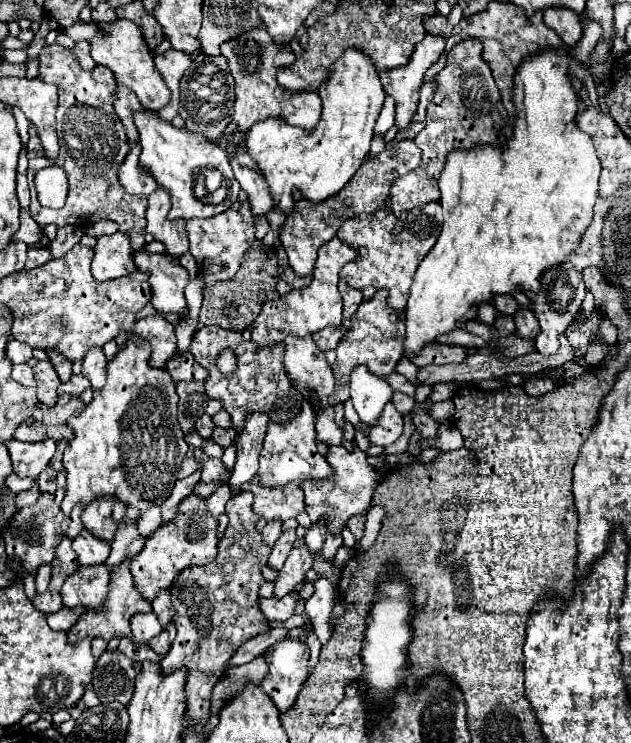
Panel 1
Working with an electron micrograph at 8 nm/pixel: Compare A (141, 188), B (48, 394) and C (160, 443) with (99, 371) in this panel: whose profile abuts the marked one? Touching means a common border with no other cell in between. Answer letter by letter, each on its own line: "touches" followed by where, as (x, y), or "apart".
A: apart
B: apart
C: touches (105, 378)

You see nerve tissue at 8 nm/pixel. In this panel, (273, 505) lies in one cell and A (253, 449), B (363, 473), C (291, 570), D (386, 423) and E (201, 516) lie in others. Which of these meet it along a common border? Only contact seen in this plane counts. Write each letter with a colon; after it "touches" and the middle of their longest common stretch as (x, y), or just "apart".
A: touches (247, 482)
B: touches (304, 497)
C: apart
D: apart
E: apart

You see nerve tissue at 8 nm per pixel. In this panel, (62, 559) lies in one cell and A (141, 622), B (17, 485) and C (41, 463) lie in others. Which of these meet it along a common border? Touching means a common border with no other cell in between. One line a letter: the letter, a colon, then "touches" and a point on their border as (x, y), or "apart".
A: apart
B: apart
C: apart

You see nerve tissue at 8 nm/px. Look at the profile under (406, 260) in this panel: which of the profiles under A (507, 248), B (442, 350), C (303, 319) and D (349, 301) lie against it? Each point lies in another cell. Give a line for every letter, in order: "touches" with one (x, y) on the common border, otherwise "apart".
A: touches (418, 266)
B: apart
C: touches (352, 249)
D: touches (349, 285)

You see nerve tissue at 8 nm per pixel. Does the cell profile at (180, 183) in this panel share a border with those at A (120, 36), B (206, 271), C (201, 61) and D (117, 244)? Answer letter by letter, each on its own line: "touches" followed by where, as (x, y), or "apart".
A: touches (151, 111)
B: touches (212, 216)
C: touches (202, 135)
D: apart

